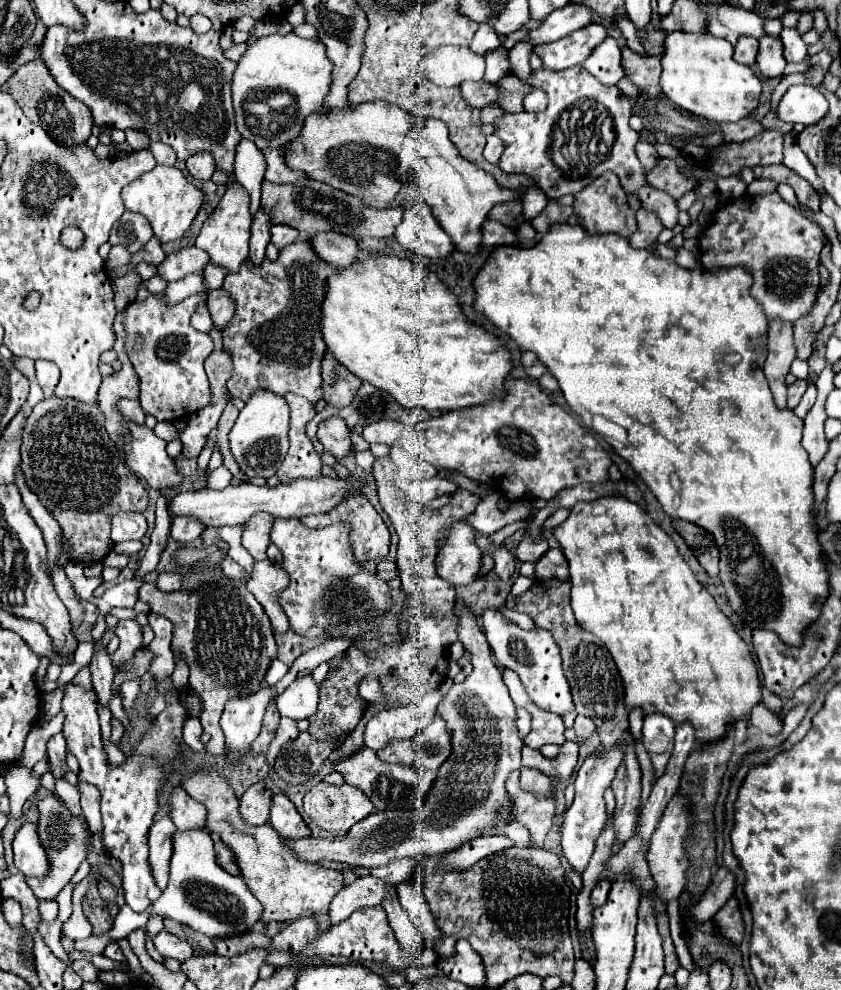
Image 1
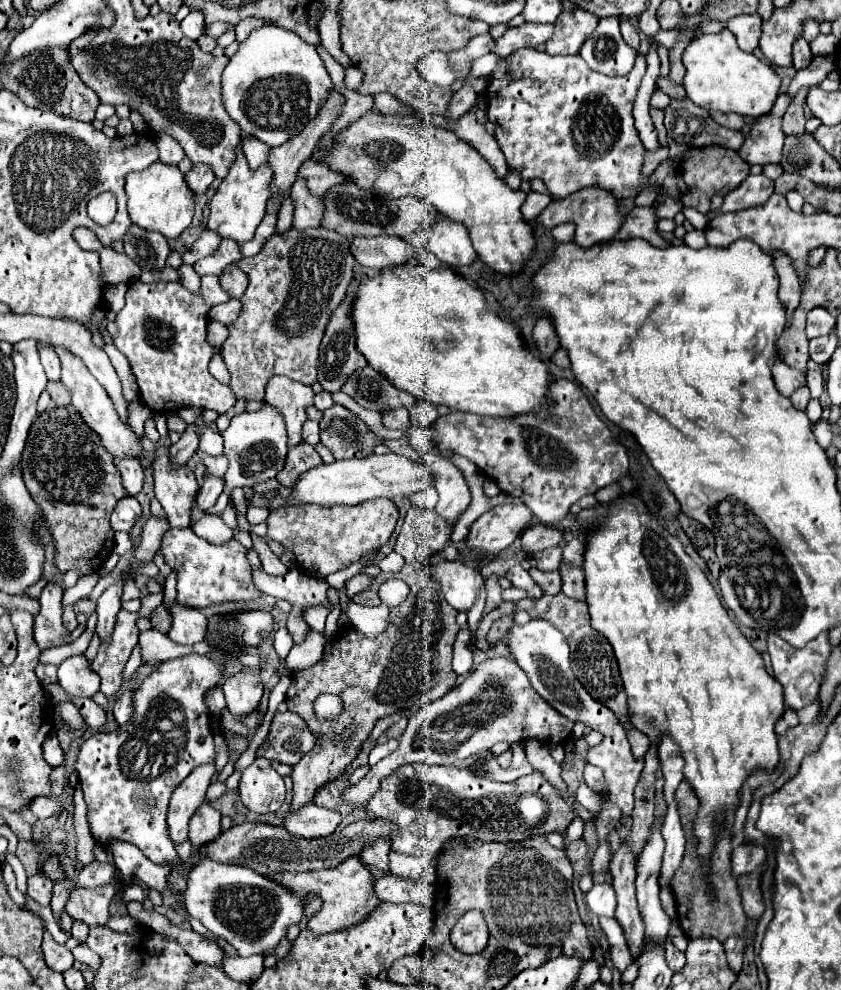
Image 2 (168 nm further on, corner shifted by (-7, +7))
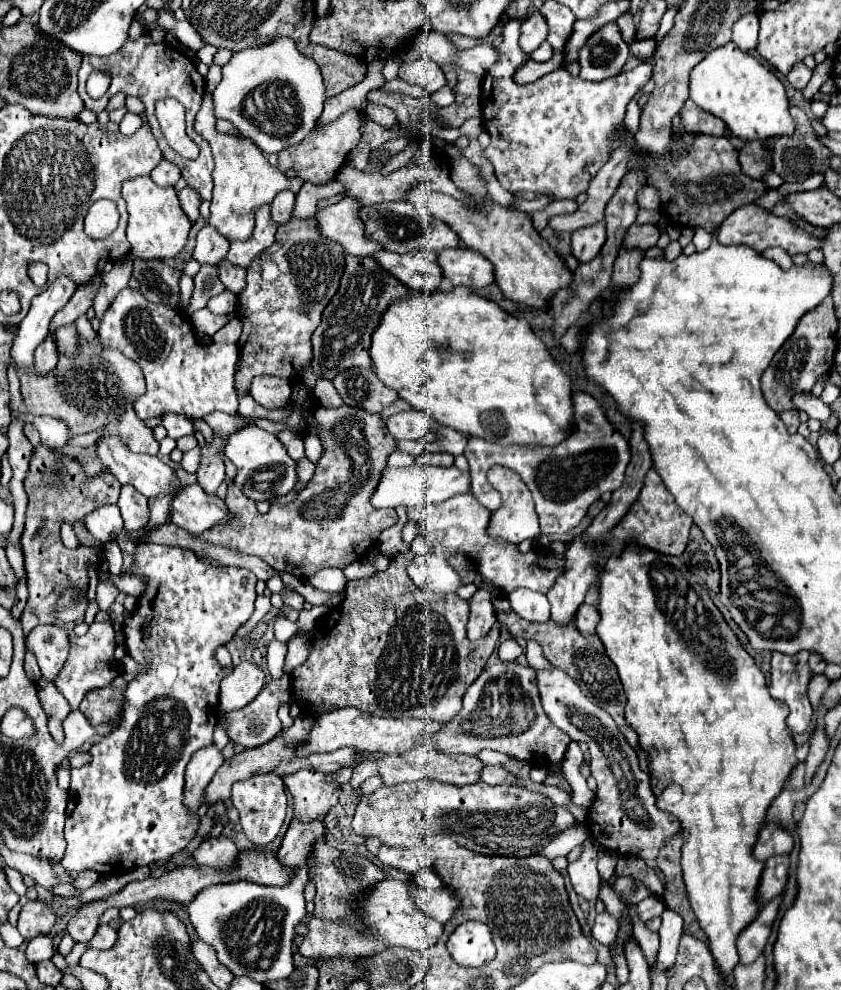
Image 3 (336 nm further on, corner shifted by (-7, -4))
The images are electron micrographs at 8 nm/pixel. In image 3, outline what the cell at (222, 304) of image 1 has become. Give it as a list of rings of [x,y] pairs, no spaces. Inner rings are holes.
[[[227,261],[219,263],[219,279],[225,285],[225,289],[235,293],[235,295],[239,295],[239,291],[243,291],[243,287],[247,285],[245,269],[243,267],[233,267]]]

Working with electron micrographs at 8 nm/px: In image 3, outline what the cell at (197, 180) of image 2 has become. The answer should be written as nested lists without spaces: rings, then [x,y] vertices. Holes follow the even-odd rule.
[[[185,187],[181,189],[179,193],[179,201],[181,201],[181,207],[183,211],[187,213],[187,217],[191,219],[191,223],[195,223],[195,219],[199,217],[199,205],[201,205],[201,199],[199,199],[199,193],[191,187]]]

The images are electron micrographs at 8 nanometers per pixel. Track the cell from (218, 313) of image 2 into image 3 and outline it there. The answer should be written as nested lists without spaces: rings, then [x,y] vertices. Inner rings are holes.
[[[231,317],[229,323],[213,335],[213,341],[217,341],[217,343],[237,343],[239,335],[241,335],[241,323],[239,323],[237,317]]]

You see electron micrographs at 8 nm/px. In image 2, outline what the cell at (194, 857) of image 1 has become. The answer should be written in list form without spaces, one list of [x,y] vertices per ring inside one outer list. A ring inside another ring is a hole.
[[[201,860],[187,874],[185,904],[193,918],[197,918],[209,932],[231,944],[239,956],[269,956],[285,938],[291,924],[299,924],[305,916],[303,894],[291,892],[267,876],[255,870],[235,868],[229,864],[215,864],[213,860]]]

